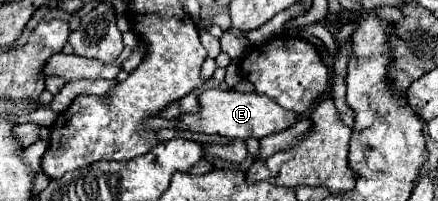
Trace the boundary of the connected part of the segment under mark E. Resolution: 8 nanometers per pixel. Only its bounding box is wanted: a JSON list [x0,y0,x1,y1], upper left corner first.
[179,89,301,139]

